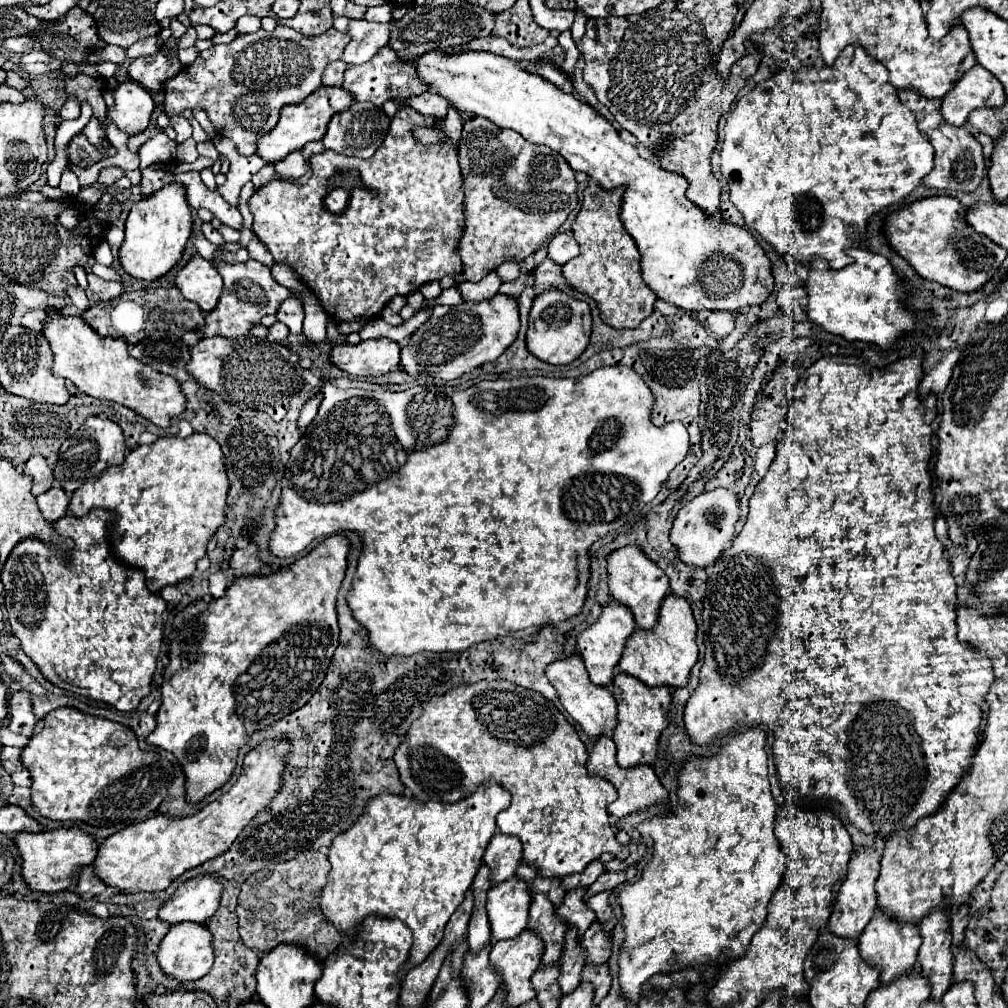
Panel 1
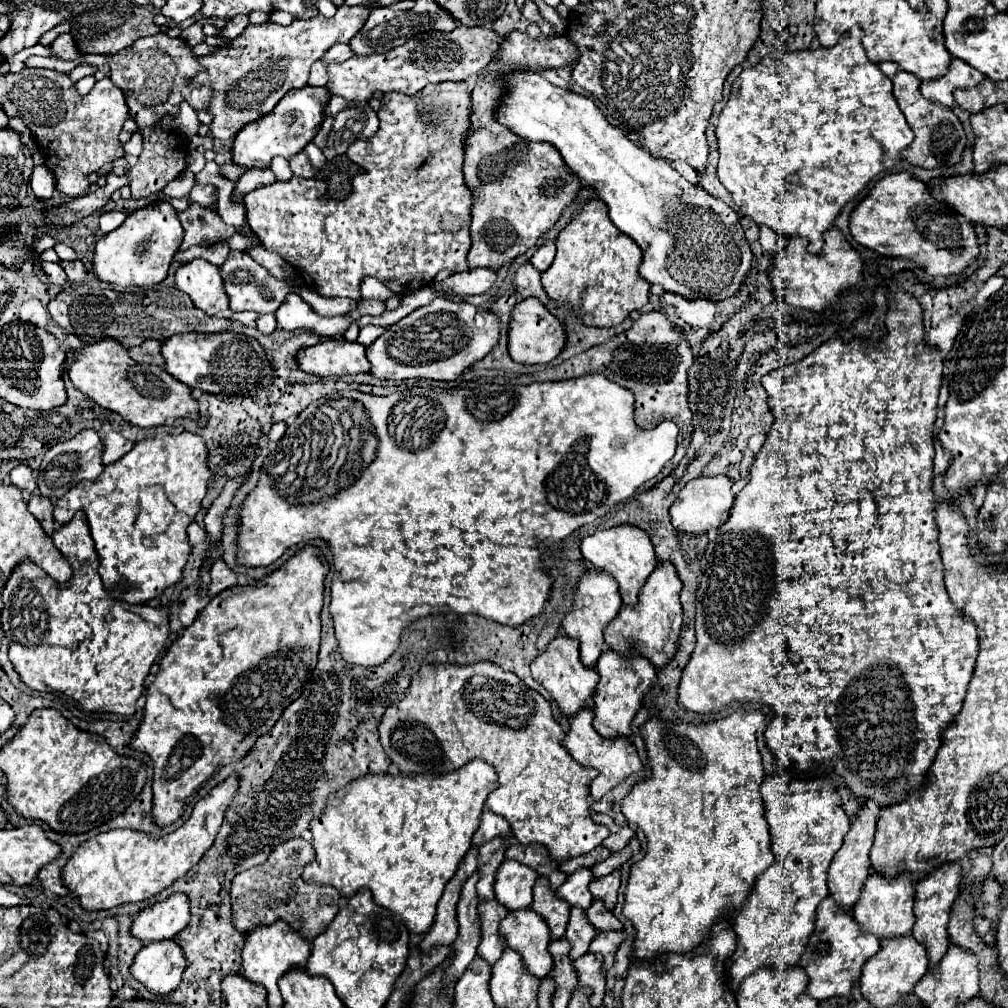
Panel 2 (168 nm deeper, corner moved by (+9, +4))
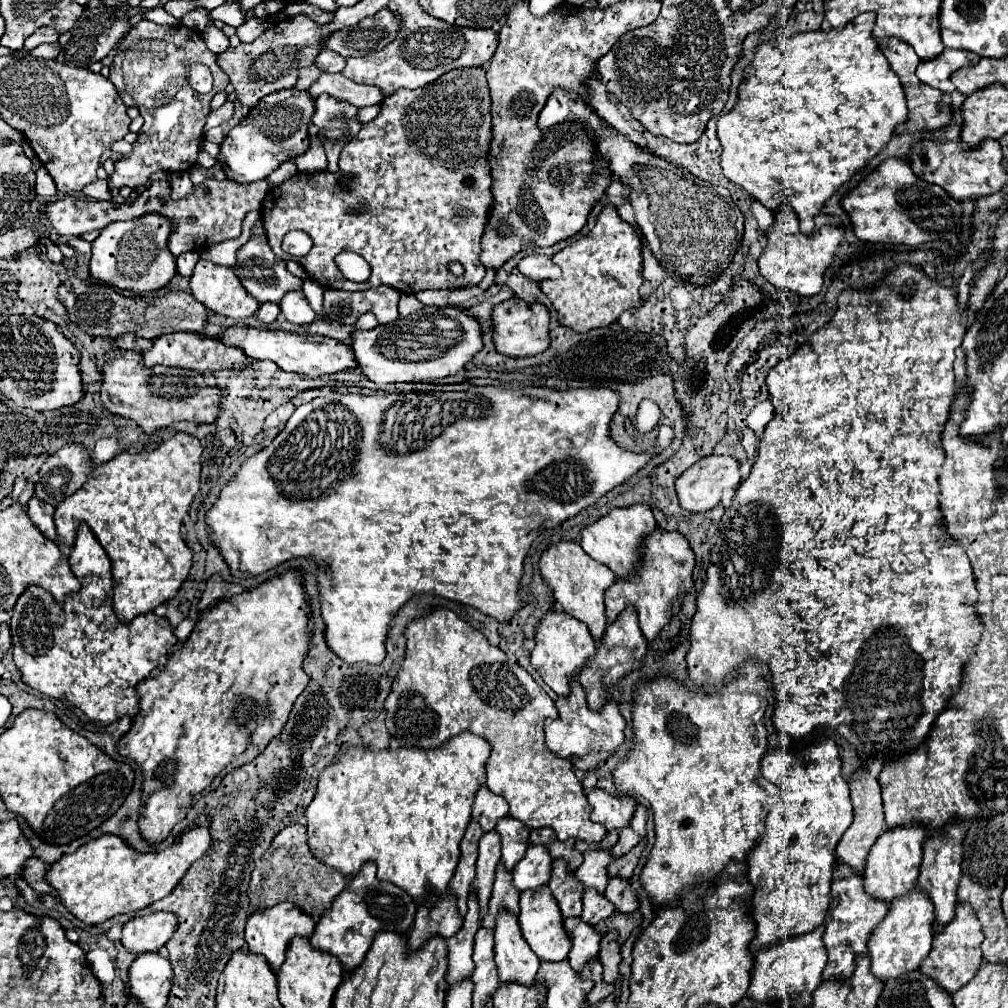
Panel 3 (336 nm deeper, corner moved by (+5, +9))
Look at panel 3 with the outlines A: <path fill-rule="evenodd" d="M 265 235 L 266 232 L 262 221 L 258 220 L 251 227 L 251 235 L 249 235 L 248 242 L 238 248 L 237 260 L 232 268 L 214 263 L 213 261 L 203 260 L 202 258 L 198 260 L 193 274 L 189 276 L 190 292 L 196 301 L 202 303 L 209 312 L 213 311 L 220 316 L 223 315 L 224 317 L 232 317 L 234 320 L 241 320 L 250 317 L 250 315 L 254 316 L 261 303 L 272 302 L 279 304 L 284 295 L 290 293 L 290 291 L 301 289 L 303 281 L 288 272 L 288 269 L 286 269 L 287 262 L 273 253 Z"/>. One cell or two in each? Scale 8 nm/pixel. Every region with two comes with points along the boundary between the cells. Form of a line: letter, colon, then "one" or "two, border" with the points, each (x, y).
A: two, border (230, 268), (245, 290), (260, 303)

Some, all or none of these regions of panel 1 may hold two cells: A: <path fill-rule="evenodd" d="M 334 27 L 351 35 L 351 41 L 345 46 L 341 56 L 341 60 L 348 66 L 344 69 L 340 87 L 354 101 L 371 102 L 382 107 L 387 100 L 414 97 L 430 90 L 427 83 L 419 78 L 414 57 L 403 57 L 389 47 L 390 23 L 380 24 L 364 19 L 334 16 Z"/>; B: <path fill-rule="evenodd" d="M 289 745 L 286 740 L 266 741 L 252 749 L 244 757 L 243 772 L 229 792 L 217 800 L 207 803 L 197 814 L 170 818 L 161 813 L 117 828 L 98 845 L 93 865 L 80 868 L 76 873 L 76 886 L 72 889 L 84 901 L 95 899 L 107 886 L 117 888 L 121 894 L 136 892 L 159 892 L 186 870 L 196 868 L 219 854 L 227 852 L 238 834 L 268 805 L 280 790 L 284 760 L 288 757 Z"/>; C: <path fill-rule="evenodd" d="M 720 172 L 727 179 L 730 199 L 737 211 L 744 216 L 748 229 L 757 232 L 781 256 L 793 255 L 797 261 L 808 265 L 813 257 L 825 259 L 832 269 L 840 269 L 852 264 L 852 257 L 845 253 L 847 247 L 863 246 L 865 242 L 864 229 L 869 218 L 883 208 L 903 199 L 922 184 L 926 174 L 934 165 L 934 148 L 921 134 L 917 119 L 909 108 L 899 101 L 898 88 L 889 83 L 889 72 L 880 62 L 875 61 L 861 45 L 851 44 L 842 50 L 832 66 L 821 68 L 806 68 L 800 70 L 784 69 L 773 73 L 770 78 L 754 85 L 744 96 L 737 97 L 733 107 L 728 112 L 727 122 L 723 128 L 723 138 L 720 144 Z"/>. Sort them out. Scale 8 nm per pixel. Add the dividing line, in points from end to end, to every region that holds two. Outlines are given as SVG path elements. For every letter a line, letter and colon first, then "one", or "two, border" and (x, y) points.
A: two, border (388, 45), (383, 45), (363, 63), (348, 65)
B: two, border (92, 865), (93, 873), (107, 885)
C: one

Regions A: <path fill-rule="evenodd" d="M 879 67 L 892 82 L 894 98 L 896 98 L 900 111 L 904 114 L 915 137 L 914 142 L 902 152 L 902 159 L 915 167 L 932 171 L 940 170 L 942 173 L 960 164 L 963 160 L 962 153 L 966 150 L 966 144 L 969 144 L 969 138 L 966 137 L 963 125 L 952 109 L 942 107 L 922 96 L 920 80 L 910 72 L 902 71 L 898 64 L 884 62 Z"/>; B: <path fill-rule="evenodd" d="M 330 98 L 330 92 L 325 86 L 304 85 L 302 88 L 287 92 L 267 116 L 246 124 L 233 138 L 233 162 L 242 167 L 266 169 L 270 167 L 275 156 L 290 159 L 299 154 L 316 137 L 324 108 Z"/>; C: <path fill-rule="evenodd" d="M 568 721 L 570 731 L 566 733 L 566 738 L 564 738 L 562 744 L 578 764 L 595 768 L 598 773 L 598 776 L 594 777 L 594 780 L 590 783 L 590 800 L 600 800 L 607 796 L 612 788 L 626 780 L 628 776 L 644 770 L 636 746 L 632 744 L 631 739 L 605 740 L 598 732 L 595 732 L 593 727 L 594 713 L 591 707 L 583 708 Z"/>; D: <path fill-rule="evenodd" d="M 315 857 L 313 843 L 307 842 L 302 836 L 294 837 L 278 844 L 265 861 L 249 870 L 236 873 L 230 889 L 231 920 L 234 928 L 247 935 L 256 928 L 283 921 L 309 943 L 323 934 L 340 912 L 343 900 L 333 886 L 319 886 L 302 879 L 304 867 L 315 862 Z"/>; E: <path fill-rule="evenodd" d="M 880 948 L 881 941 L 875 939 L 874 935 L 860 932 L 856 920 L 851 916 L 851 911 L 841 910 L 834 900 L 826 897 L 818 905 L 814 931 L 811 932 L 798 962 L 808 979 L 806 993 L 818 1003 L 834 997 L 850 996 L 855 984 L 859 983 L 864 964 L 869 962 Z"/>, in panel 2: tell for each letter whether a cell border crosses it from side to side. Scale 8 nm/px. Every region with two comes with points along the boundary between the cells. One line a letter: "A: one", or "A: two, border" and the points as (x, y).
A: one
B: one
C: one
D: one
E: one

